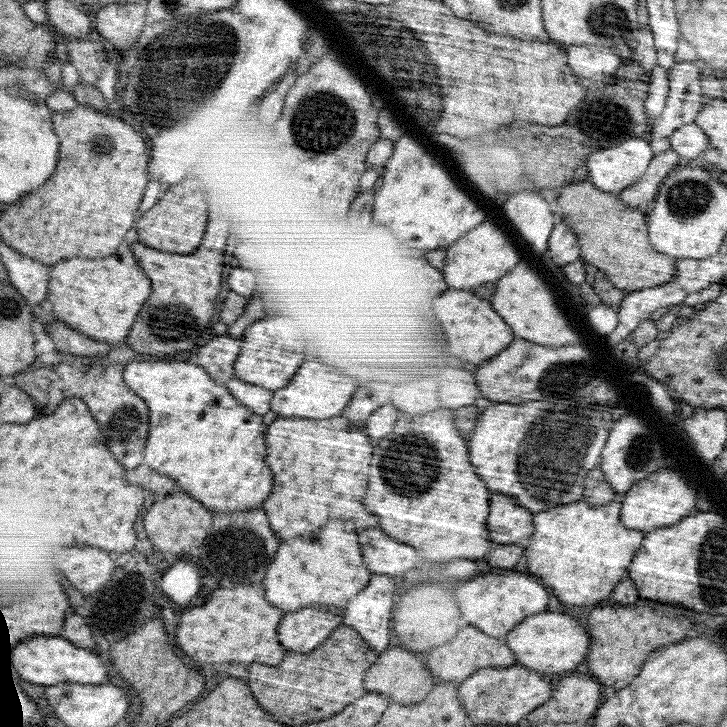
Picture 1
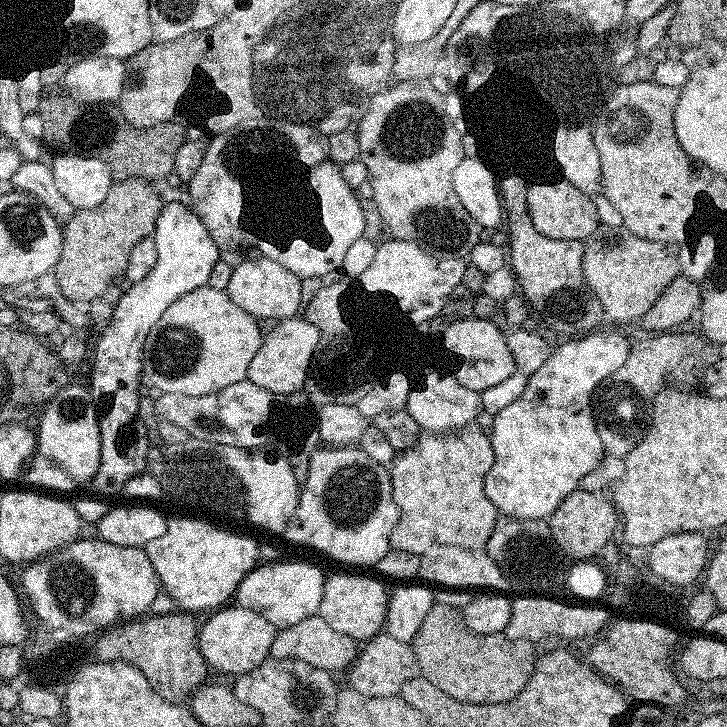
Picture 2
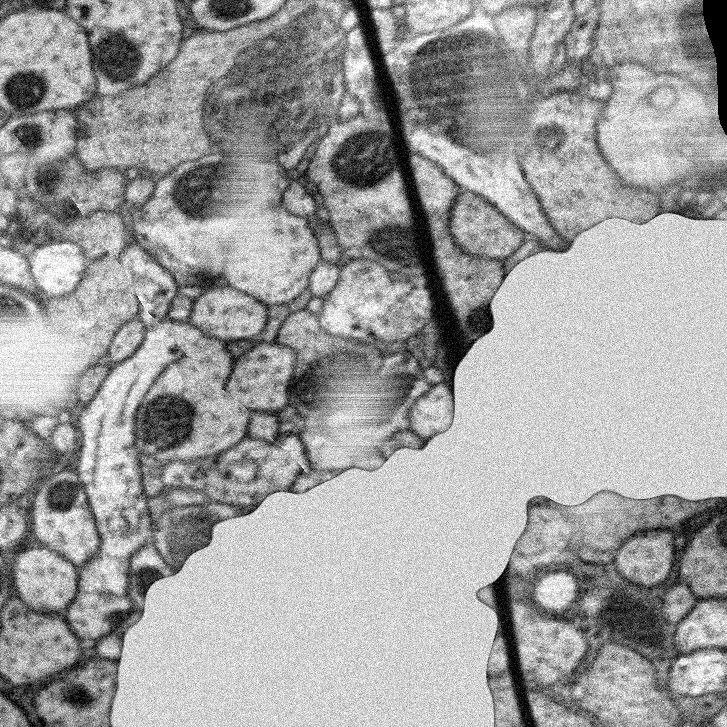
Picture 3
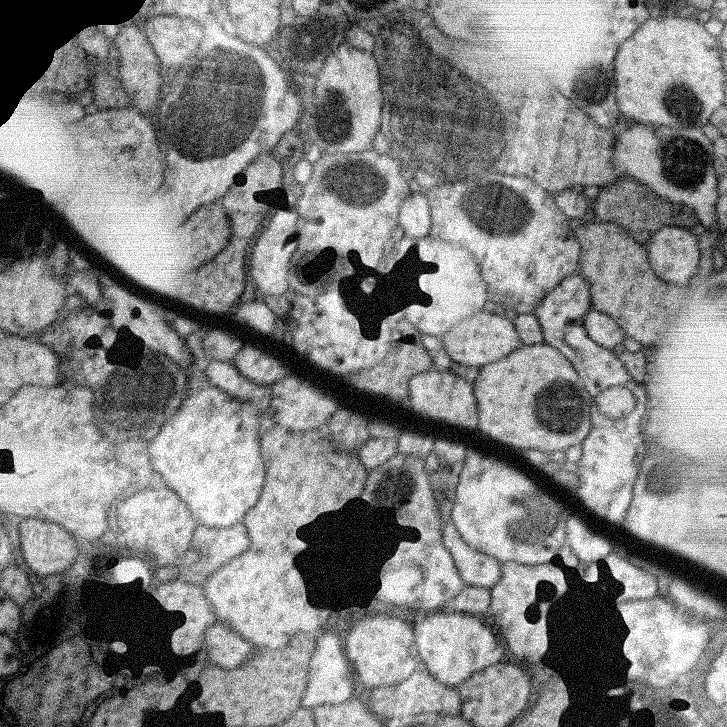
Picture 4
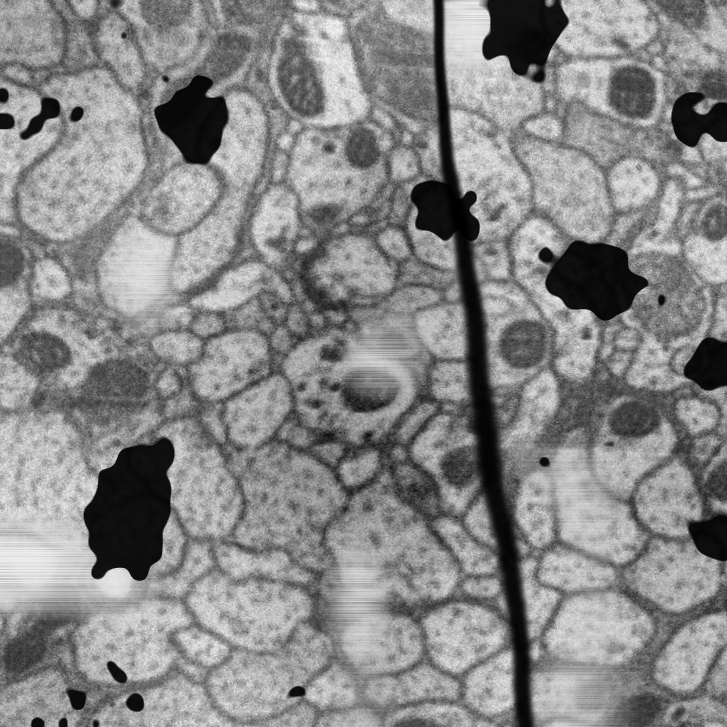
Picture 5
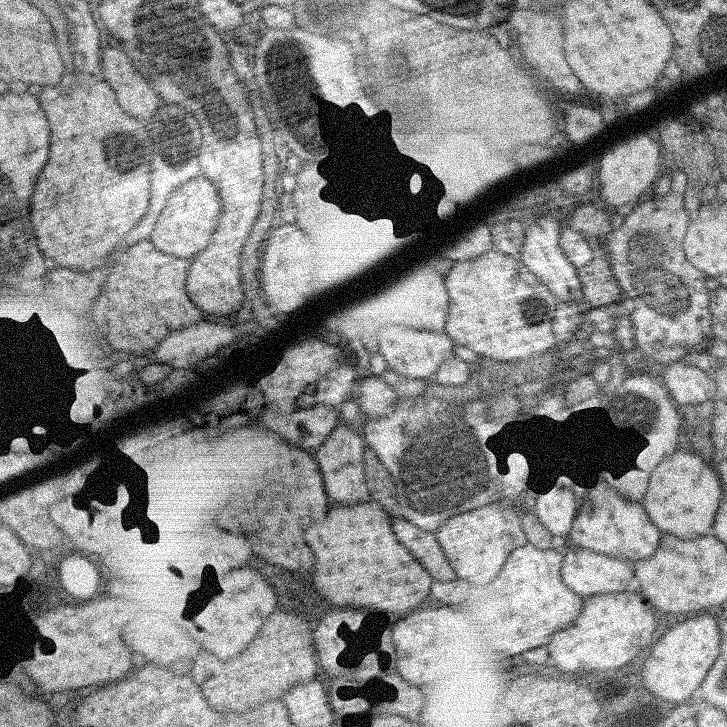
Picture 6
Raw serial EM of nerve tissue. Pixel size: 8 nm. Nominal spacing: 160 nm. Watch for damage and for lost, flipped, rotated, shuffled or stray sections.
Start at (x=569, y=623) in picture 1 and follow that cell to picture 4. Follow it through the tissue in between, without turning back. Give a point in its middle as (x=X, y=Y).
(x=492, y=698)

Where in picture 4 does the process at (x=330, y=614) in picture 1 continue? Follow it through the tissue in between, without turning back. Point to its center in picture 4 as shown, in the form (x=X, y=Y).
(x=223, y=647)

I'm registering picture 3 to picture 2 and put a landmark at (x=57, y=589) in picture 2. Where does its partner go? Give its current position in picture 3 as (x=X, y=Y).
(x=62, y=704)

